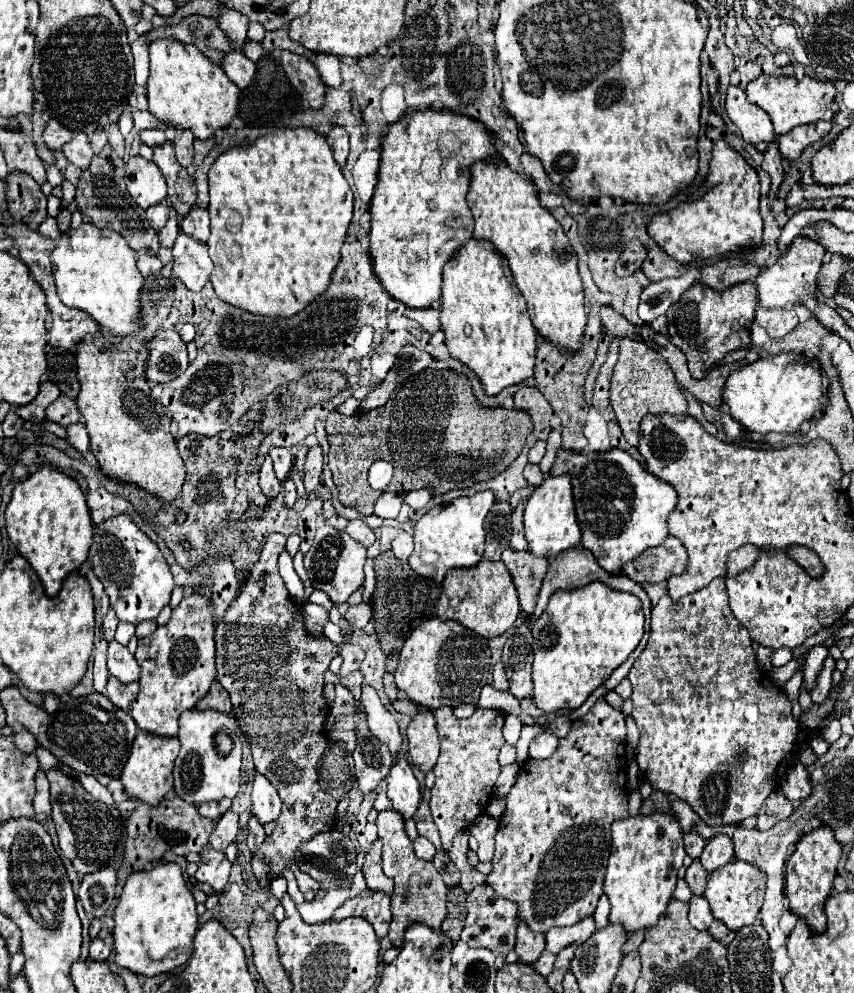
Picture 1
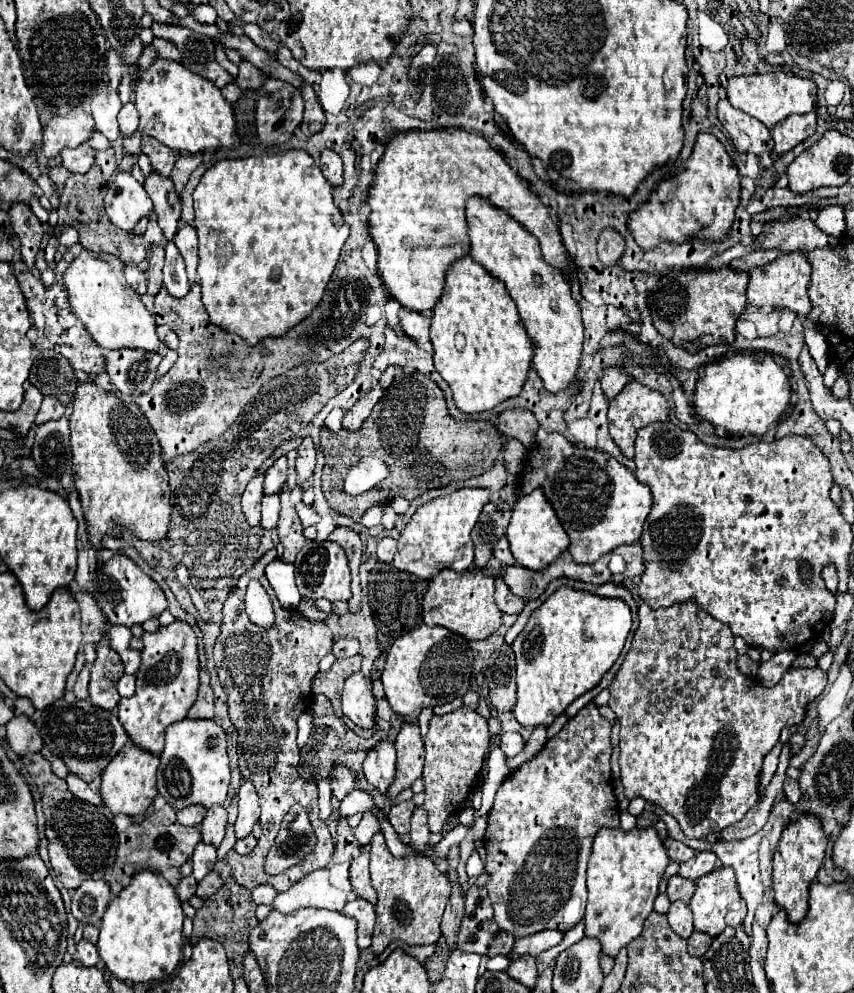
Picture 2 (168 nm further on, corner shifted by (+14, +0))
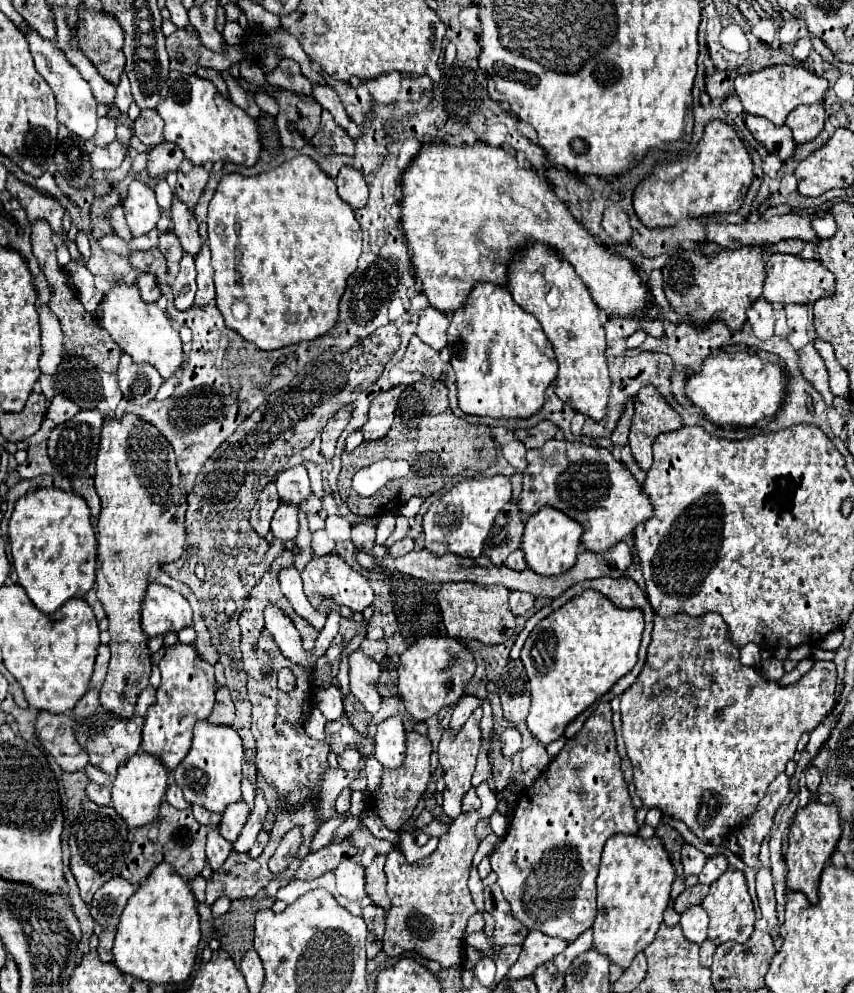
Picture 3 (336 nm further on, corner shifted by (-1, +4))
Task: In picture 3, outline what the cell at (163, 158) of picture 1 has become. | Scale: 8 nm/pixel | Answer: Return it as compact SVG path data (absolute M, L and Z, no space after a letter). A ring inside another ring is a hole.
M174 198L170 216L174 222L174 234L178 236L182 250L190 256L198 256L198 252L202 248L202 238L198 234L198 222L196 222L194 214L178 198Z

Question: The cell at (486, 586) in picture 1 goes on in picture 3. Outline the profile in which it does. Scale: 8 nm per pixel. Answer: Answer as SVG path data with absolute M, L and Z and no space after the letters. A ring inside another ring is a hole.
M448 582L438 592L438 604L446 634L456 640L478 640L482 644L504 644L514 628L516 618L508 608L510 590L504 586L480 586L468 582Z

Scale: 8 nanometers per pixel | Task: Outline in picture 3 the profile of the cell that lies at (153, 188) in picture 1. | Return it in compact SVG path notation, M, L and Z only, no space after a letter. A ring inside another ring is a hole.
M134 180L130 184L128 198L124 200L122 206L124 206L124 214L126 214L126 224L132 232L132 236L148 234L160 218L160 208L158 208L154 190L138 180Z

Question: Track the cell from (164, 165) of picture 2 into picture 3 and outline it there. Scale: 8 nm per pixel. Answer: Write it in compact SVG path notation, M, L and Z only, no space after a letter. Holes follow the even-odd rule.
M162 142L148 152L146 172L150 178L160 178L172 170L178 170L182 160L184 160L184 154L180 148L176 148L176 144Z

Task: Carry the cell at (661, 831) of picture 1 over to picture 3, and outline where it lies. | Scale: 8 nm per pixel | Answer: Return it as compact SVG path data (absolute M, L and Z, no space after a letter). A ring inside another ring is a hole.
M616 834L612 838L608 838L608 842L604 844L602 850L602 860L600 860L600 872L598 872L598 914L596 920L592 924L592 932L594 932L594 948L608 956L614 964L618 964L620 968L628 968L630 962L634 960L634 956L638 952L642 952L656 936L658 926L662 924L662 912L668 908L668 900L670 900L670 888L672 882L676 878L674 866L670 864L668 852L664 848L664 844L660 842L660 838L650 838L644 840L640 836L624 836L624 834Z

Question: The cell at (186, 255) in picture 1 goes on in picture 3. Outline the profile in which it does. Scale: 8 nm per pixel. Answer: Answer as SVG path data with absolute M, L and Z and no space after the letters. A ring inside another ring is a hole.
M184 254L182 262L180 262L180 272L176 274L176 278L172 280L170 288L174 294L174 306L178 310L188 310L194 302L194 294L196 294L196 270L194 270L194 258L190 254Z

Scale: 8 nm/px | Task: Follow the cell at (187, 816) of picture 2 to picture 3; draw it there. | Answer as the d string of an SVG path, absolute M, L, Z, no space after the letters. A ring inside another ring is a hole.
M192 806L192 810L194 810L194 818L196 818L200 824L204 824L204 826L218 826L220 820L222 820L222 814L210 812L210 810L202 808L202 806Z

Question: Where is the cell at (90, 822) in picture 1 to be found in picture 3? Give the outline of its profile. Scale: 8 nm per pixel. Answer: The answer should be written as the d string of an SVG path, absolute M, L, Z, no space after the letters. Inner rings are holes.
M74 772L62 774L64 778L64 788L68 796L68 820L64 822L64 832L68 836L70 844L70 870L78 882L80 896L88 904L92 902L94 892L104 886L110 878L118 876L124 858L130 850L128 844L128 826L124 820L114 812L110 806L98 806L86 798L86 786L90 782L88 774L84 772Z

